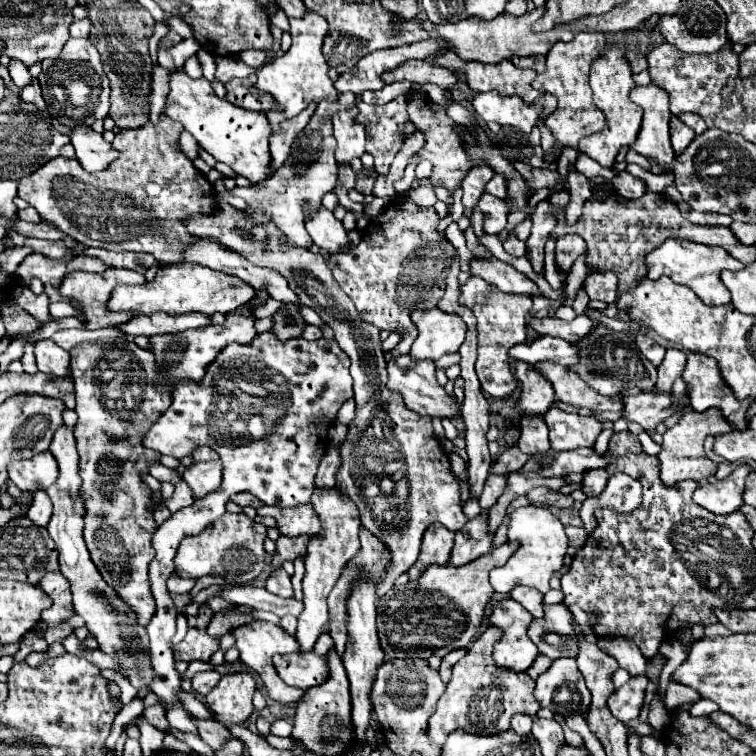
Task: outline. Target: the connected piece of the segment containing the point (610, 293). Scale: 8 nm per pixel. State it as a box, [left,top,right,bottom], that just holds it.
[584,272,616,302]

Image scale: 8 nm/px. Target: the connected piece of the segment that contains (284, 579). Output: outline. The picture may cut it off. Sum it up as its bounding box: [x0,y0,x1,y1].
[266,568,293,598]

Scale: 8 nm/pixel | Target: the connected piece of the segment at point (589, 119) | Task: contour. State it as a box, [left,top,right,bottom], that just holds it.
[534,32,606,150]

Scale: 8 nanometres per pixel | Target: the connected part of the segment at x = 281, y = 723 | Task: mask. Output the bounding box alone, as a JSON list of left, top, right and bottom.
[270,720,292,736]

